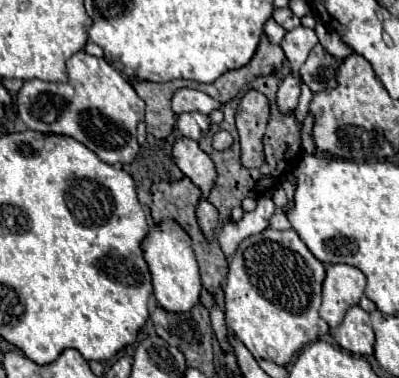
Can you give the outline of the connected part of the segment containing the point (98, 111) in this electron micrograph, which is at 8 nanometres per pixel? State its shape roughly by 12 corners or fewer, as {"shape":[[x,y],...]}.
{"shape":[[103,57],[67,81],[25,81],[29,129],[69,135],[109,165],[131,163],[145,101]]}

